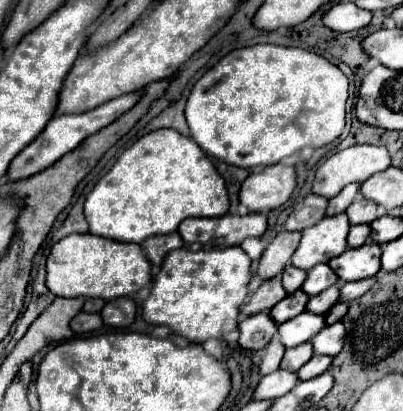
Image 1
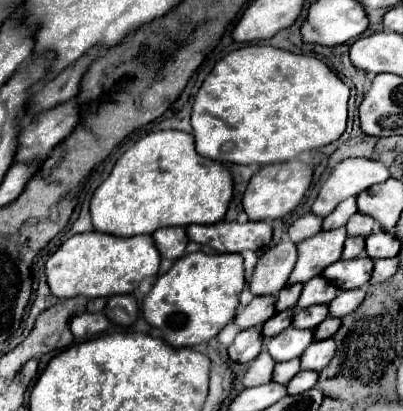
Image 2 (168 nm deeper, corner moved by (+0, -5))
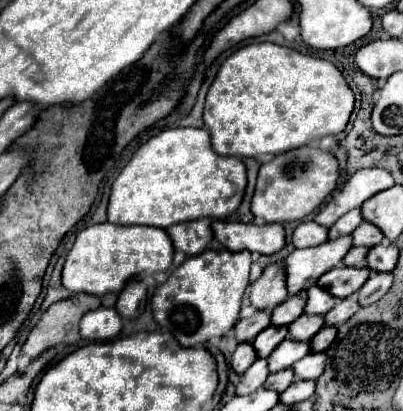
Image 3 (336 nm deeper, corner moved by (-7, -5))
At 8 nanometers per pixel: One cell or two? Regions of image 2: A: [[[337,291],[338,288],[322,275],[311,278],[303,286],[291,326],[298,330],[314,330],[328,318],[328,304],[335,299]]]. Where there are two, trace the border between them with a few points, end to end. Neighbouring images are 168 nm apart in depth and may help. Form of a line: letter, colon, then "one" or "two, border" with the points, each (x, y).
A: two, border (327, 305), (315, 304), (297, 308)

